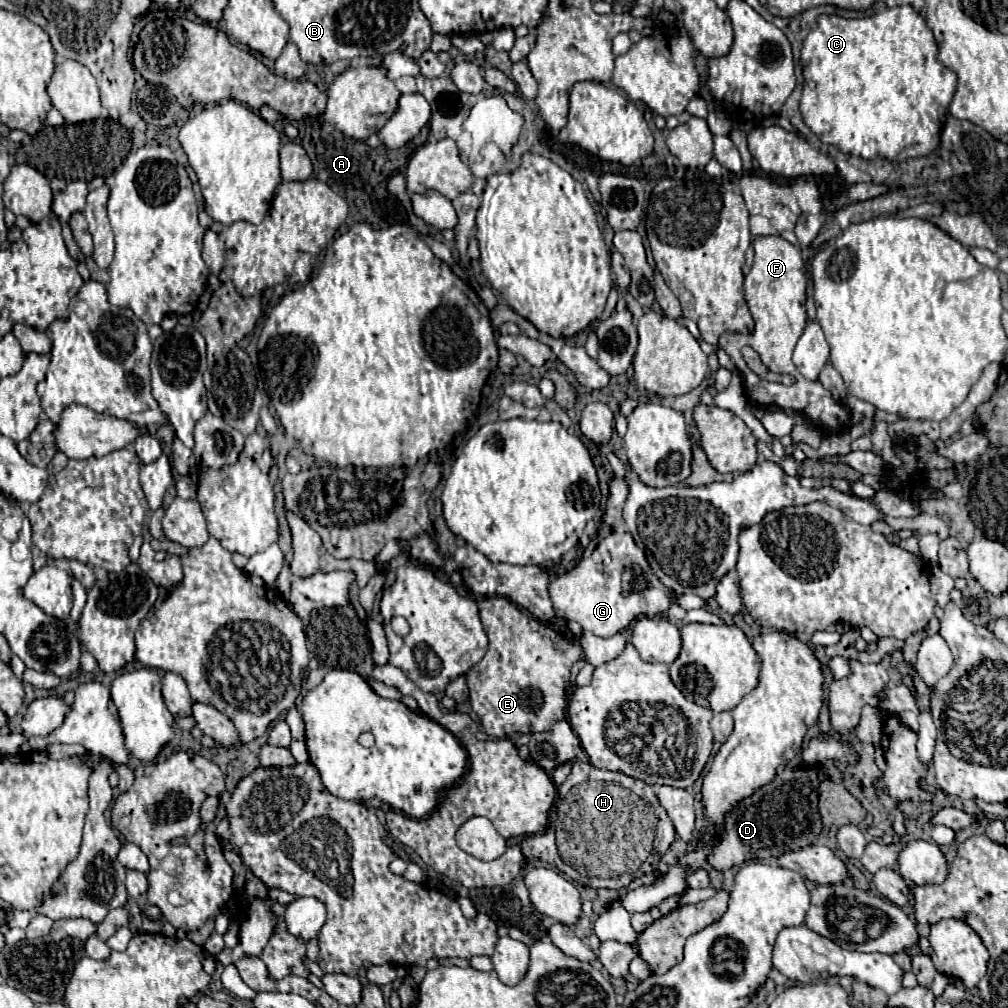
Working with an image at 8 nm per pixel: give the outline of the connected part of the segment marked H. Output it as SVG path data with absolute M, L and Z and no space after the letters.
M576 761L572 765L572 773L568 779L558 785L560 791L560 807L556 813L554 825L548 827L542 835L528 835L522 839L522 853L524 857L536 857L558 871L566 873L572 881L582 883L586 887L600 887L600 881L616 881L616 877L626 875L626 879L638 879L642 877L642 865L644 863L656 863L658 867L660 857L668 851L670 843L676 837L676 831L666 815L666 811L660 807L656 795L652 793L650 785L632 777L626 777L616 771L606 771L592 767L590 763Z

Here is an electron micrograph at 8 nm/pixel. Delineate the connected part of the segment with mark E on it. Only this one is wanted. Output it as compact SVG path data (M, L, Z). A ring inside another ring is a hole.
M488 597L478 603L478 609L488 635L488 651L466 677L470 705L484 733L502 739L512 733L552 731L552 725L564 717L570 669L584 657L582 645L542 625L506 597Z

